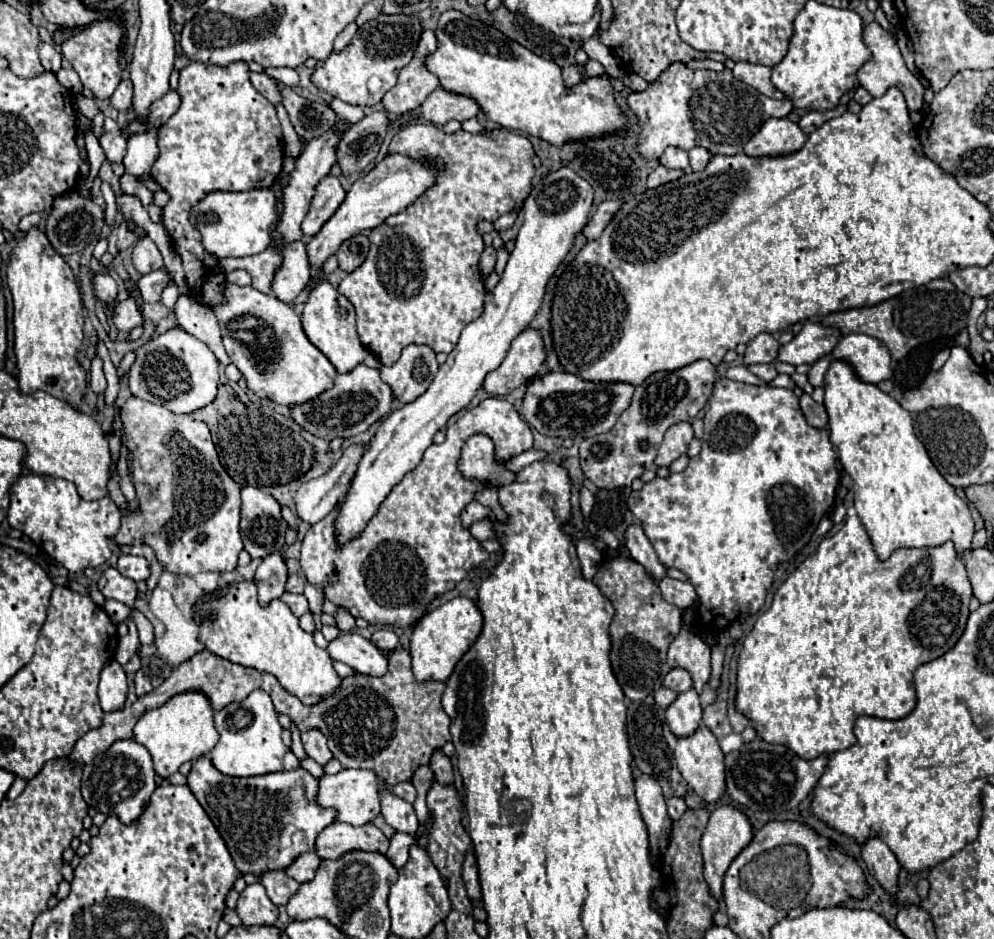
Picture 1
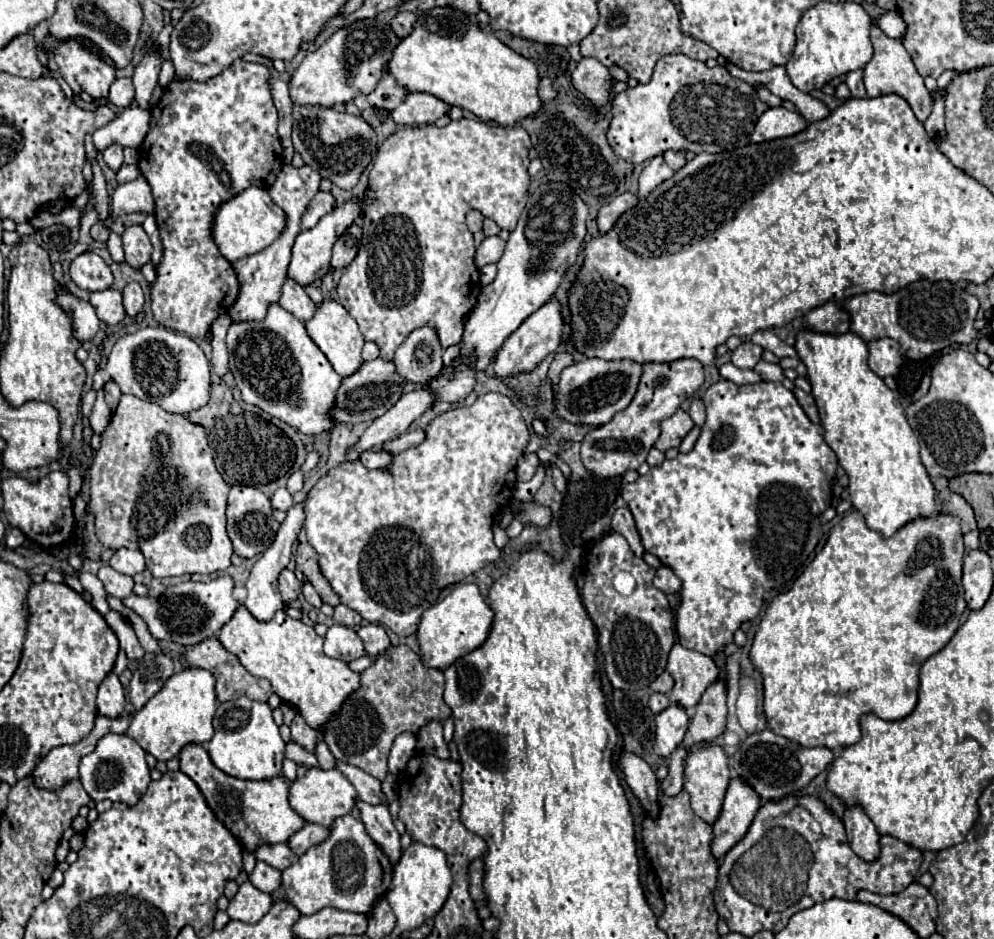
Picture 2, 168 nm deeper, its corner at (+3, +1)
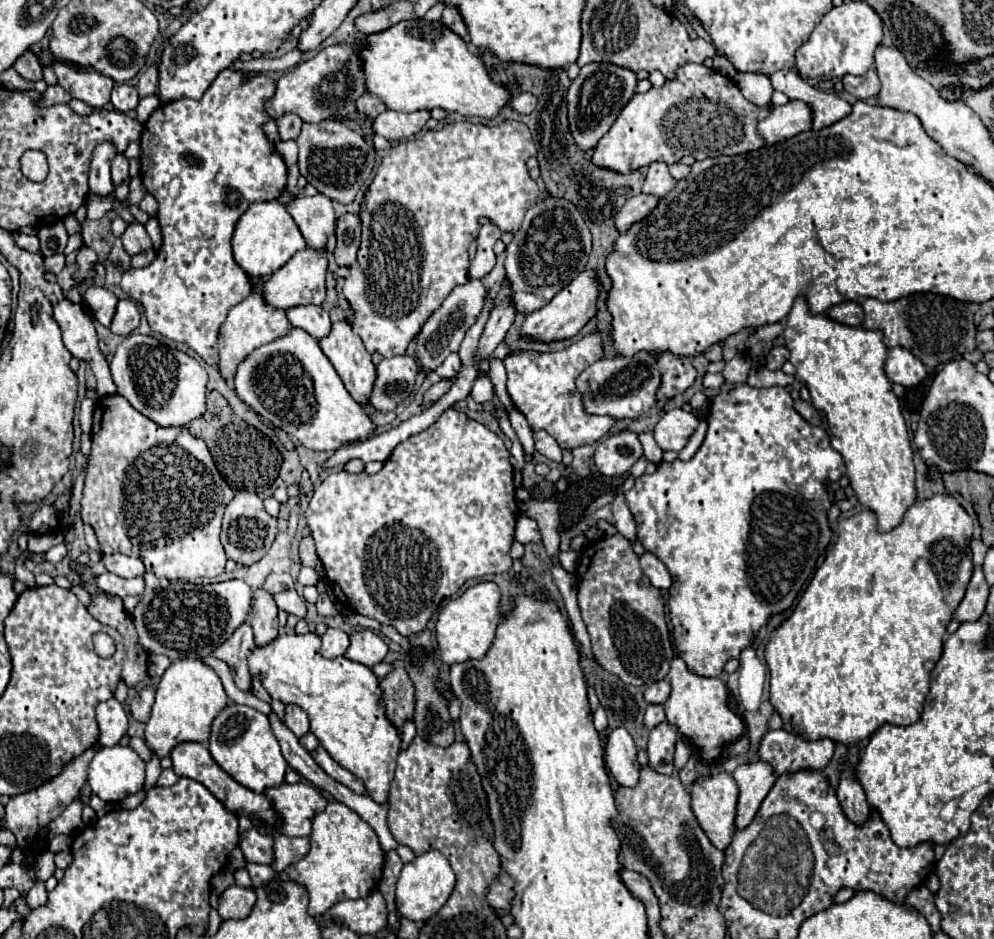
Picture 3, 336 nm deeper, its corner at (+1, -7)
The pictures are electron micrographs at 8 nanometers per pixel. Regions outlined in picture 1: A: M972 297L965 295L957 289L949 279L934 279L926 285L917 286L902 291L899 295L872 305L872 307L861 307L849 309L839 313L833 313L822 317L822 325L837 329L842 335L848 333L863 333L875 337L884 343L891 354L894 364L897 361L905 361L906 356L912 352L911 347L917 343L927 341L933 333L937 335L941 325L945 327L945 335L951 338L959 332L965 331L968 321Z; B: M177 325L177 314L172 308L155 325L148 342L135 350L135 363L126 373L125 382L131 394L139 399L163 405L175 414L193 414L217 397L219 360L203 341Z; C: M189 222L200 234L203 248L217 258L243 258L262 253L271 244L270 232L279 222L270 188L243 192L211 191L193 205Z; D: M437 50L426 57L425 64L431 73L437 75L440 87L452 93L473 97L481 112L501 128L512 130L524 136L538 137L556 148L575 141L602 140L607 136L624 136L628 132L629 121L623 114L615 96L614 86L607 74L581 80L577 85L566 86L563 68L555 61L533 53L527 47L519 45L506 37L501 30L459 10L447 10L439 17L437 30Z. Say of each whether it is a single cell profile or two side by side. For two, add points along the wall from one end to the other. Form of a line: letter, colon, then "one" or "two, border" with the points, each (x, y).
A: one
B: two, border (176, 327), (162, 334), (148, 341)
C: one
D: one

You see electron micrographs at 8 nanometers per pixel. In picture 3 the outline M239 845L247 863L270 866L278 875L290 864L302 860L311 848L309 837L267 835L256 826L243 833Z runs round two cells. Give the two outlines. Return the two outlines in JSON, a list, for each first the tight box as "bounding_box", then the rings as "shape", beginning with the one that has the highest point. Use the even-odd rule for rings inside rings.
[{"bounding_box":[239,826,274,867],"shape":[[[255,826],[243,833],[243,838],[239,839],[239,845],[247,863],[263,864],[270,867],[274,865],[273,835],[262,833]]]},{"bounding_box":[271,834,311,875],"shape":[[[274,834],[274,865],[271,868],[279,875],[286,867],[302,860],[311,848],[309,837],[290,837]]]}]

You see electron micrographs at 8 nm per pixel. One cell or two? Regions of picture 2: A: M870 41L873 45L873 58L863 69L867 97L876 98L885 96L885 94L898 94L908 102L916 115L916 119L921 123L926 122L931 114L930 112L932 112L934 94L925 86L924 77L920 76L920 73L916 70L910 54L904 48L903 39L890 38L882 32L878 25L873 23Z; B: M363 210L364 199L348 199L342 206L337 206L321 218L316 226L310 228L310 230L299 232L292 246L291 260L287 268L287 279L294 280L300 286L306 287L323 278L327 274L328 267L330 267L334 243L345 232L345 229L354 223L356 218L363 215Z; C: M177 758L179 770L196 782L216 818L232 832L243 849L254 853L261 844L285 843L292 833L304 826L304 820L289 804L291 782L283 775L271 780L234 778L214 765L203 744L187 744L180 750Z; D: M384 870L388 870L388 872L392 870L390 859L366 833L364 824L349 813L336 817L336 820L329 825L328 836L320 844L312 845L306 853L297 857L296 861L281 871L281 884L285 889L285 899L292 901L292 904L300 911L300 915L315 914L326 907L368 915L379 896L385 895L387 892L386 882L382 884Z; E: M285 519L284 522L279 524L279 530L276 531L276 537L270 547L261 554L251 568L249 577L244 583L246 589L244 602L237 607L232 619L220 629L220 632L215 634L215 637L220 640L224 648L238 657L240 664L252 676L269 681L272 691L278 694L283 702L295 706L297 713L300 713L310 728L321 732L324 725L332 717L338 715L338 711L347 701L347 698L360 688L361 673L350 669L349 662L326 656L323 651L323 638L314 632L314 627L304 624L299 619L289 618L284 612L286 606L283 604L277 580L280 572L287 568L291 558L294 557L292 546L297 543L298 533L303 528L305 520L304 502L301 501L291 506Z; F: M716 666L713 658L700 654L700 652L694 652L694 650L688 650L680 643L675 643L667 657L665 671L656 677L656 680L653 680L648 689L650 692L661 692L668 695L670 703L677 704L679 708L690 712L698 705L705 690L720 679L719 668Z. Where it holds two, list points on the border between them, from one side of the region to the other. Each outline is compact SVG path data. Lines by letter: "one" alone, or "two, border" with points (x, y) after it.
A: one
B: one
C: one
D: one
E: two, border (240, 605), (243, 605), (257, 619), (262, 621), (267, 621), (280, 609), (284, 609)
F: two, border (665, 670), (673, 680), (671, 689), (667, 694)

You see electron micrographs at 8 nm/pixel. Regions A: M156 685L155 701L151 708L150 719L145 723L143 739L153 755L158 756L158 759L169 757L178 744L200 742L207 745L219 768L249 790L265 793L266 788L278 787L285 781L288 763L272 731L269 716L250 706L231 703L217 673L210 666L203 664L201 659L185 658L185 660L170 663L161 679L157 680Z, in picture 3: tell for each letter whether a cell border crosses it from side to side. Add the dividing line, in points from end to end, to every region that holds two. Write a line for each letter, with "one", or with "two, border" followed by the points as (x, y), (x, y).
A: two, border (230, 702), (213, 718), (207, 745)

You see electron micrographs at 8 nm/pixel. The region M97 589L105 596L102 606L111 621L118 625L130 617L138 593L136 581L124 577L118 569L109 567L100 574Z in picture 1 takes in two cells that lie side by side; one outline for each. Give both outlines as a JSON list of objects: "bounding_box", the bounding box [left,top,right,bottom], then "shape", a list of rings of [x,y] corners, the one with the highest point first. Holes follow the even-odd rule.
[{"bounding_box":[97,567,138,609],"shape":[[[109,567],[100,574],[97,589],[103,593],[106,600],[121,601],[121,603],[134,609],[134,602],[138,593],[136,581],[124,577],[118,569]]]},{"bounding_box":[102,600,130,625],"shape":[[[107,600],[102,608],[115,625],[126,621],[126,619],[130,617],[130,607],[127,607],[127,605],[121,603],[121,601]]]}]

